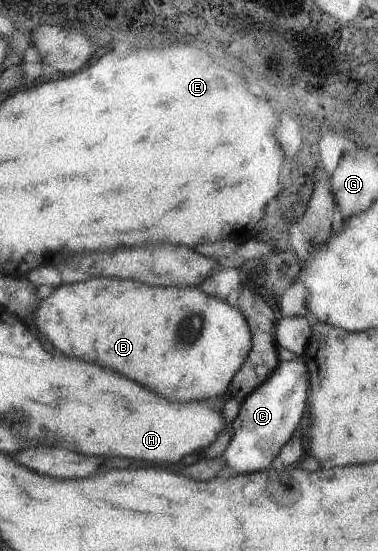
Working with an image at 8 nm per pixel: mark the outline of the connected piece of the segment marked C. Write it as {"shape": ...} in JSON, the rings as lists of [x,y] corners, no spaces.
{"shape":[[[302,358],[291,361],[279,361],[276,368],[261,382],[248,396],[241,402],[235,418],[231,422],[232,434],[230,442],[222,451],[220,457],[235,472],[244,474],[259,471],[272,465],[273,458],[281,450],[281,446],[292,437],[293,432],[301,424],[304,416],[304,406],[306,406],[306,396],[308,396],[309,370],[306,368]]]}

